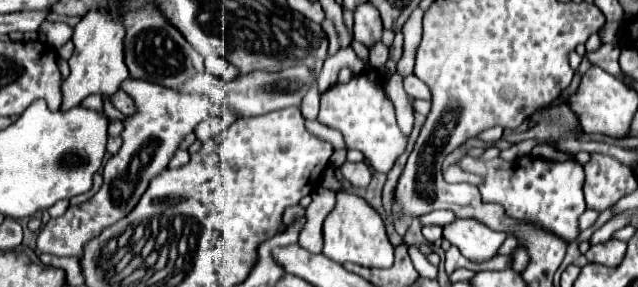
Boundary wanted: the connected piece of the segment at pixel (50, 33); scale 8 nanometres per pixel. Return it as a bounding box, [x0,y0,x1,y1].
[39,20,73,50]

